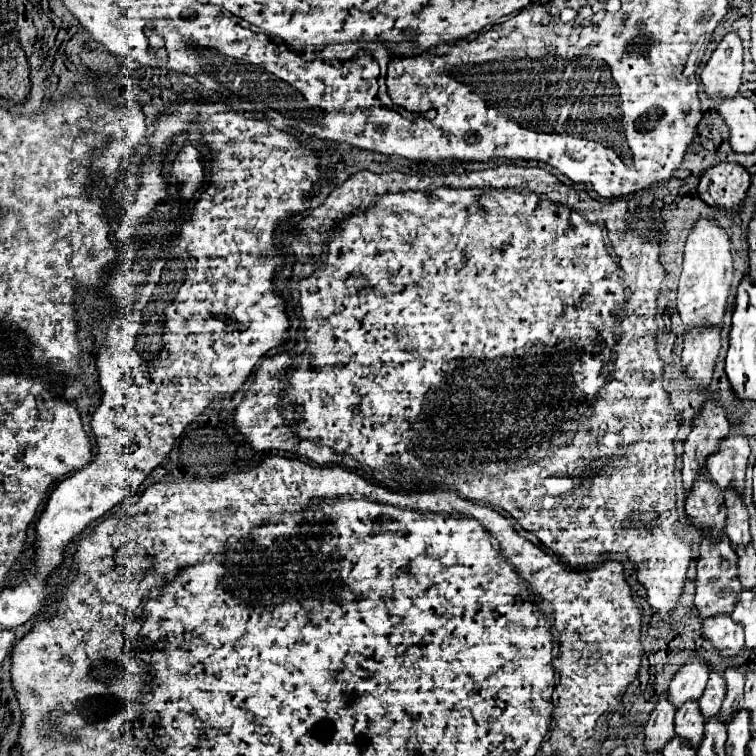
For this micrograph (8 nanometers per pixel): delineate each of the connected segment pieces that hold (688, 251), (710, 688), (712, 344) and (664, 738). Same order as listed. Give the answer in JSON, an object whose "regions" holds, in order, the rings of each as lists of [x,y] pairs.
{"regions":[[[[700,217],[686,239],[684,247],[684,269],[678,285],[678,313],[682,317],[684,329],[694,325],[722,325],[722,315],[726,311],[728,289],[732,285],[732,257],[730,257],[730,237],[718,225],[716,219]]],[[[712,671],[710,679],[708,679],[708,685],[706,685],[706,689],[700,697],[700,711],[706,719],[720,711],[720,705],[724,701],[724,693],[726,693],[724,677],[718,671]]],[[[700,329],[700,333],[684,333],[682,363],[686,373],[698,387],[708,387],[714,361],[720,351],[720,329]]],[[[662,693],[656,699],[656,707],[650,713],[646,723],[646,749],[660,751],[676,733],[674,733],[674,713],[676,707],[668,701],[668,693]]]]}

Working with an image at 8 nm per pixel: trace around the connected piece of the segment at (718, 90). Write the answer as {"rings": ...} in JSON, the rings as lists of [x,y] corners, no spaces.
{"rings":[[[728,33],[714,49],[710,61],[702,71],[702,83],[708,97],[720,103],[724,97],[734,97],[742,75],[742,39]]]}

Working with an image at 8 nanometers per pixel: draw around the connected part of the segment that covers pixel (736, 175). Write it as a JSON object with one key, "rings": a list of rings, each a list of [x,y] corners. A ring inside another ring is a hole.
{"rings":[[[718,163],[700,175],[698,195],[708,205],[720,205],[730,211],[742,203],[746,189],[750,187],[750,175],[738,163]]]}

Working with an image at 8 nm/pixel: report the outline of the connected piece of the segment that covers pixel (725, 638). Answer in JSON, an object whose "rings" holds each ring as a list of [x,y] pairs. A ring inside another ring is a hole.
{"rings":[[[722,613],[720,617],[706,617],[702,631],[724,657],[734,657],[744,649],[744,629],[740,629],[728,613]]]}

